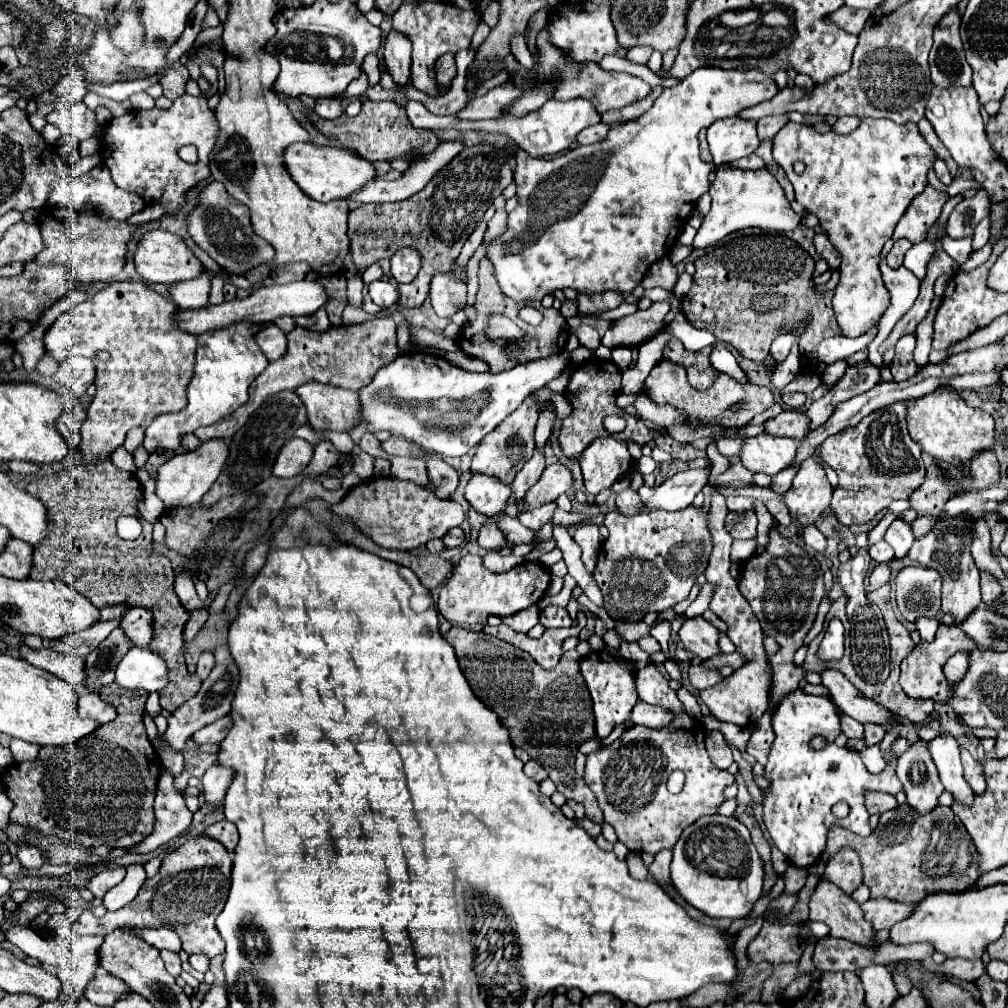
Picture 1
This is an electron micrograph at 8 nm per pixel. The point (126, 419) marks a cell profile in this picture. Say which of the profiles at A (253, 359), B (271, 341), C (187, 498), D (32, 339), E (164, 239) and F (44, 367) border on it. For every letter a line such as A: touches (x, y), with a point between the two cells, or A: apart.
A: touches (186, 388)
B: apart
C: apart
D: touches (43, 339)
E: touches (146, 280)
F: touches (51, 355)

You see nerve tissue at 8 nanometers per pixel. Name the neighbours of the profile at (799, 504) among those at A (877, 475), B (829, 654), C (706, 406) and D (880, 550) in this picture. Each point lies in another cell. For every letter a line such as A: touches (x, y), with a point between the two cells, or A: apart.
A: touches (831, 498)
B: apart
C: apart
D: apart

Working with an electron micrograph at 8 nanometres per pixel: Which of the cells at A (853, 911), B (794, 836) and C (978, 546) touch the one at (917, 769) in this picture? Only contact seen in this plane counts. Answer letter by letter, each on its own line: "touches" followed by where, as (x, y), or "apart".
A: apart
B: touches (897, 775)
C: apart

